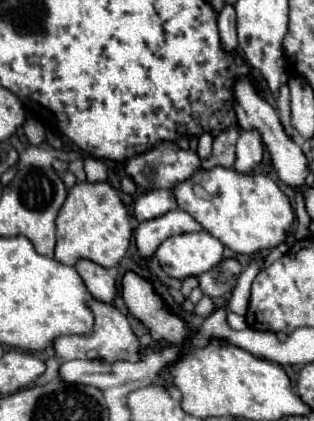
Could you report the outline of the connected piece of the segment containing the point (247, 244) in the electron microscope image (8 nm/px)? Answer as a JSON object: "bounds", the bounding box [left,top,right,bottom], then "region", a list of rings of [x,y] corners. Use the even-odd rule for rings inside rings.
{"bounds":[173,166,295,254],"region":[[[215,166],[215,170],[199,168],[191,178],[187,178],[187,182],[173,186],[173,194],[177,198],[179,210],[191,214],[203,226],[203,230],[237,254],[255,254],[259,250],[279,246],[295,220],[289,198],[265,174],[243,174],[223,166]],[[195,184],[199,184],[211,198],[207,200],[195,196]]]}

